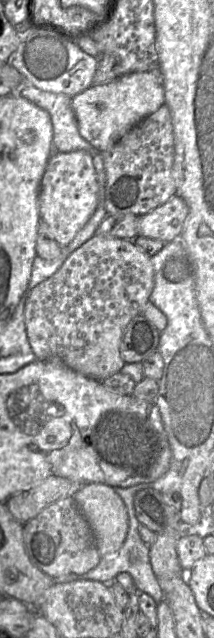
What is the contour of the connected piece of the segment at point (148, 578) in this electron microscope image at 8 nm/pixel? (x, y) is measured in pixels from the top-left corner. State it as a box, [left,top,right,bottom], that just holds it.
[51,484,164,604]

